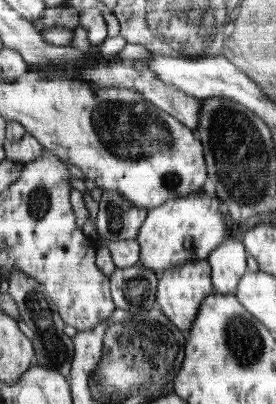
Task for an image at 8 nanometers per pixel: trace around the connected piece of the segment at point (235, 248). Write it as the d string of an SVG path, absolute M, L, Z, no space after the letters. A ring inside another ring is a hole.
M225 240L216 247L207 260L212 270L213 293L233 294L236 291L241 277L248 271L247 256L248 253L241 241Z

